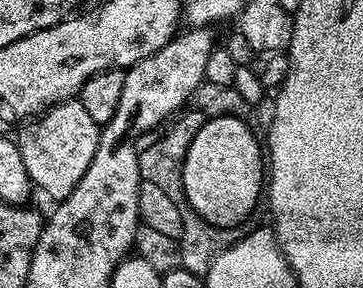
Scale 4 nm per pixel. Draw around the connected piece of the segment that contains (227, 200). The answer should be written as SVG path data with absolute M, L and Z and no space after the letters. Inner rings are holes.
M216 116L207 118L196 133L192 145L182 162L182 185L192 209L204 221L221 228L237 227L247 222L254 214L254 206L264 186L264 147L246 124L246 119L236 116Z

